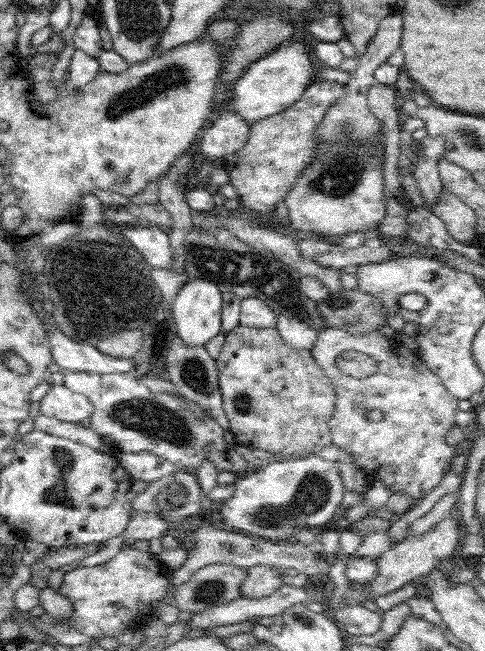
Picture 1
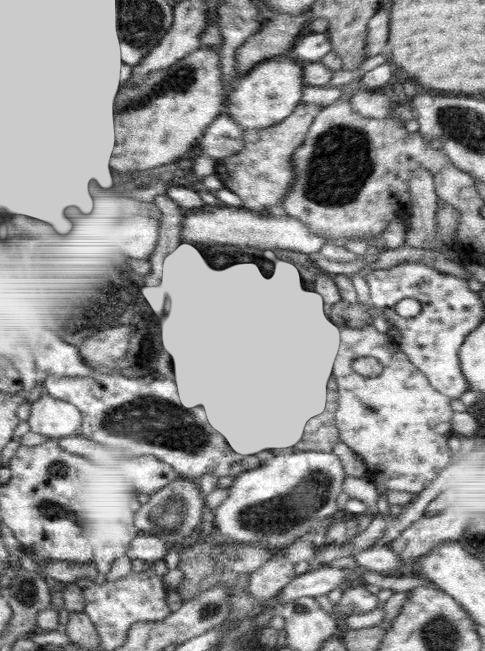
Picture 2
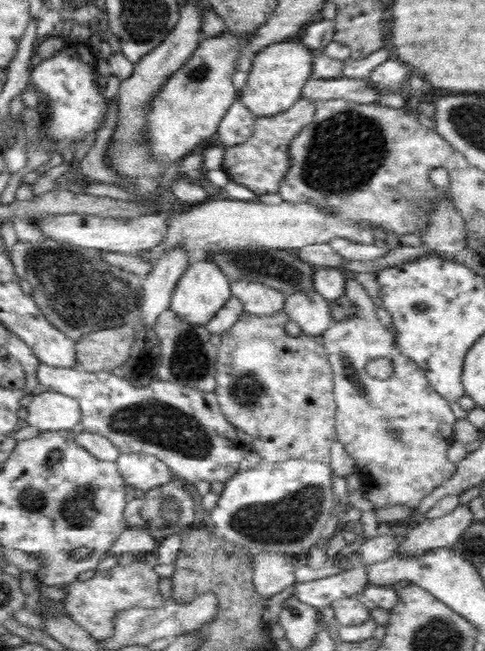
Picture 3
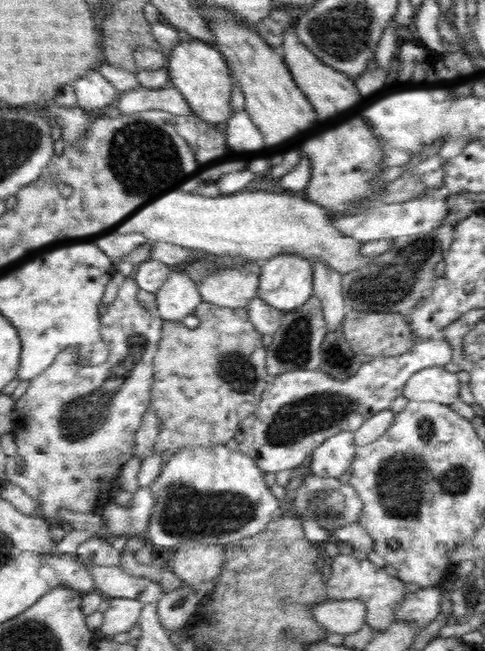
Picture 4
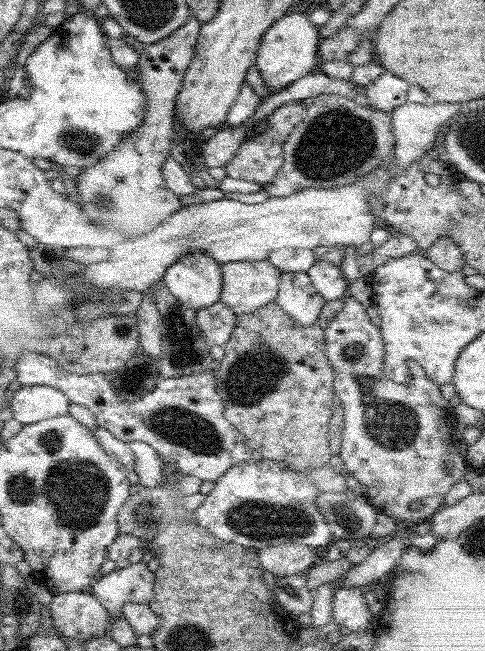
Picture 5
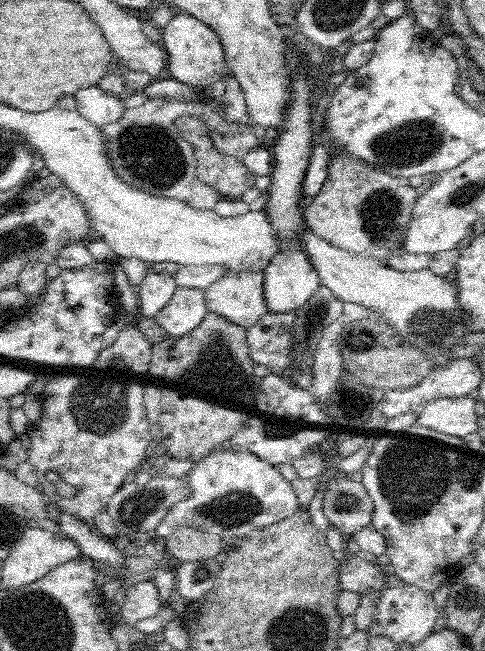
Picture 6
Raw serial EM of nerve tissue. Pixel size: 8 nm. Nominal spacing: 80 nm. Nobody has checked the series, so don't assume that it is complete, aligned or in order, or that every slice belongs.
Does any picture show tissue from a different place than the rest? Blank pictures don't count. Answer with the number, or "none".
none

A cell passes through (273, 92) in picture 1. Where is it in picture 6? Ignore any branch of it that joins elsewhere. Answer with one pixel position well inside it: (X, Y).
(194, 55)

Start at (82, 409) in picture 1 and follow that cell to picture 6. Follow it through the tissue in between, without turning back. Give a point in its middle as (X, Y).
(456, 418)

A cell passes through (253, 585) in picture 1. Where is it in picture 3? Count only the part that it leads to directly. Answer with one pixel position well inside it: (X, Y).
(271, 574)

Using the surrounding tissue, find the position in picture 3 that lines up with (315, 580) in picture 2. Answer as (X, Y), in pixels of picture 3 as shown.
(312, 590)

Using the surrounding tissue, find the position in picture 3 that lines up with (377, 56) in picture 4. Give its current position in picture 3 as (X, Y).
(115, 36)

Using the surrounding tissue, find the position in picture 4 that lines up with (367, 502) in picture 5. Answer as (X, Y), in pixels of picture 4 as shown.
(108, 501)

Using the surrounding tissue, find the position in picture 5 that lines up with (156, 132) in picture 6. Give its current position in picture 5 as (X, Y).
(326, 123)

